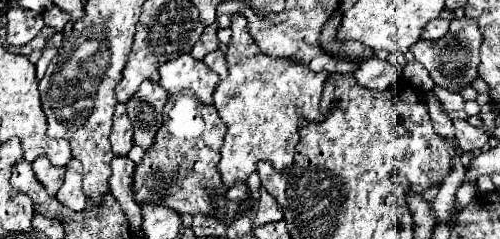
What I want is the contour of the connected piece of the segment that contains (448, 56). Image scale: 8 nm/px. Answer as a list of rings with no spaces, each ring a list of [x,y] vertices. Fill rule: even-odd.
[[[455,18],[449,26],[449,32],[431,44],[431,52],[427,52],[427,40],[419,40],[417,46],[411,48],[411,52],[413,52],[415,60],[421,62],[429,70],[429,76],[433,78],[435,84],[439,84],[451,92],[461,92],[465,86],[471,86],[479,74],[477,68],[481,64],[481,58],[479,58],[481,42],[483,42],[483,36],[481,36],[475,20],[469,20],[469,18],[457,20]]]

